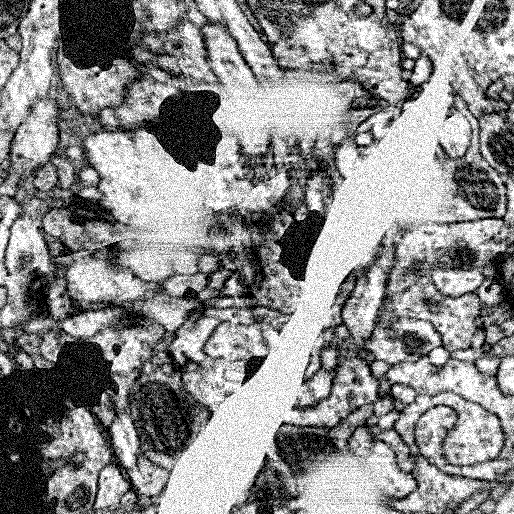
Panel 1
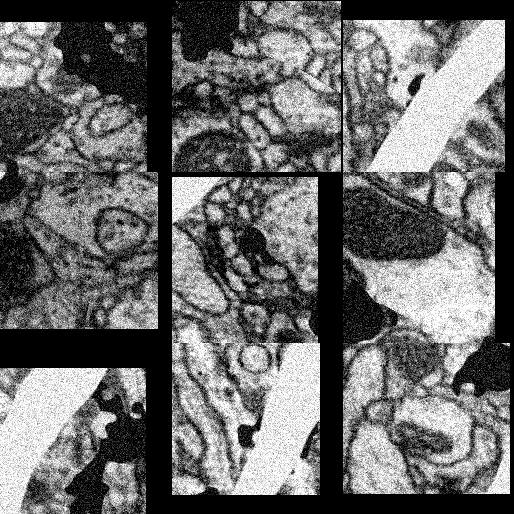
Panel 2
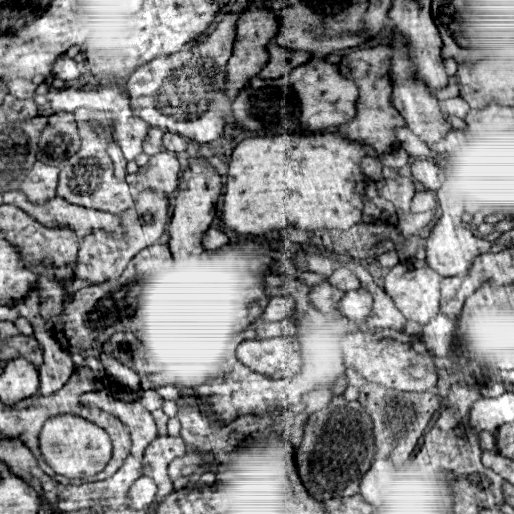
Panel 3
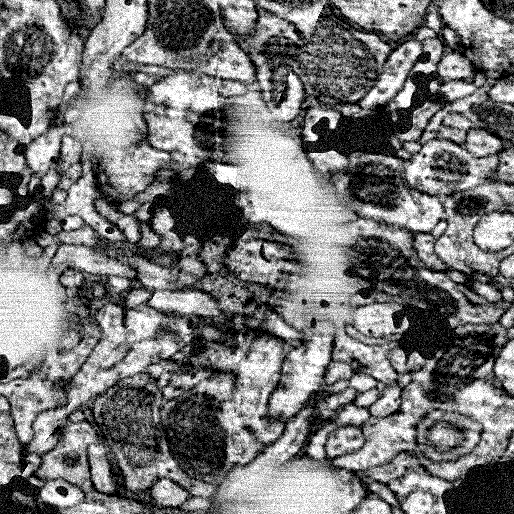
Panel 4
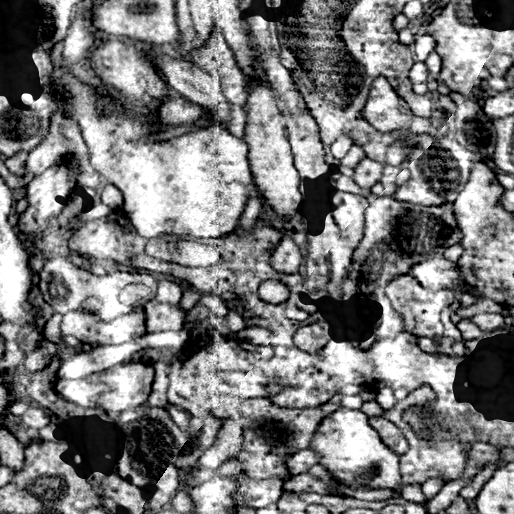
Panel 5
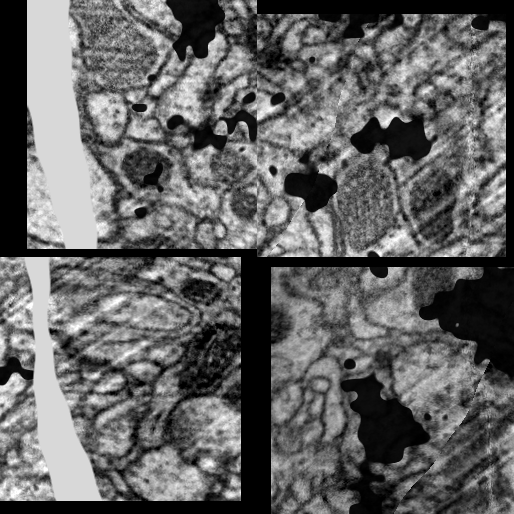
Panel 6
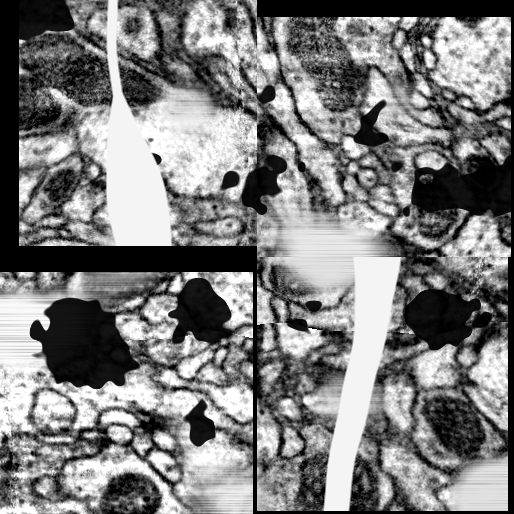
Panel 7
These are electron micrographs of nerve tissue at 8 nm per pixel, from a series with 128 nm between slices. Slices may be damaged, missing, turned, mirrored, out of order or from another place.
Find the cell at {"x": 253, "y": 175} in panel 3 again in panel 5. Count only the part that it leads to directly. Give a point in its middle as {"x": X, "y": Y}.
{"x": 196, "y": 185}

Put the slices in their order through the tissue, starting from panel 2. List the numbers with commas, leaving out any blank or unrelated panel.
2, 7, 5, 1, 3, 4, 6

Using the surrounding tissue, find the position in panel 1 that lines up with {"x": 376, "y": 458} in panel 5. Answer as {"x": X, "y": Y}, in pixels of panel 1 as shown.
{"x": 397, "y": 471}

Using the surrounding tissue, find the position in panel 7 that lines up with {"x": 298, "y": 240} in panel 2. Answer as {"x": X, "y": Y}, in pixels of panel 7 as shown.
{"x": 479, "y": 72}

